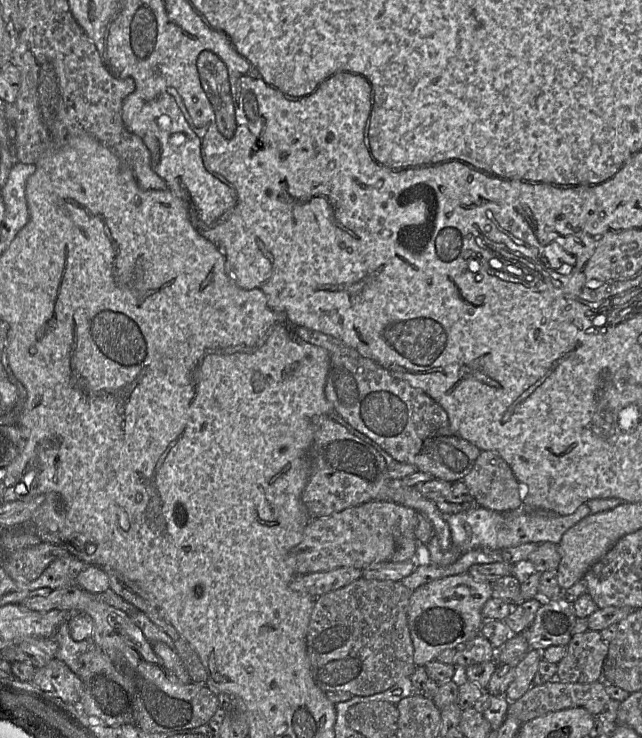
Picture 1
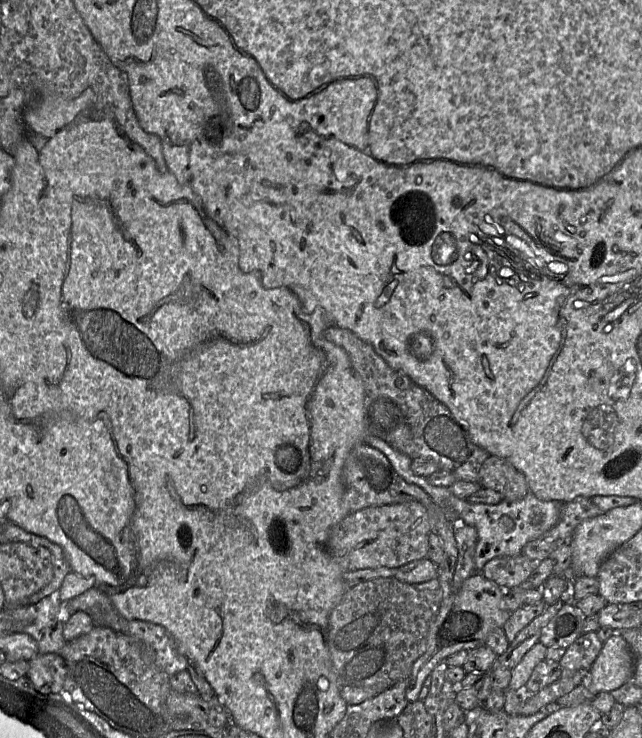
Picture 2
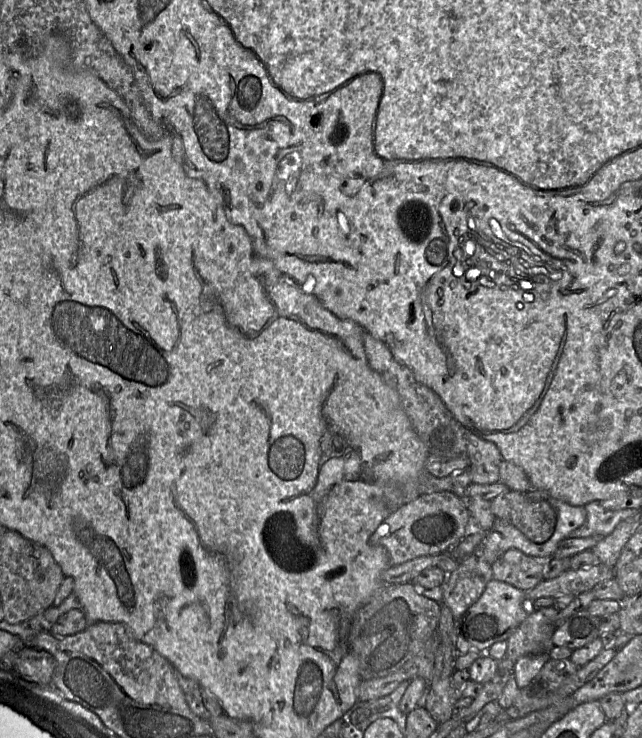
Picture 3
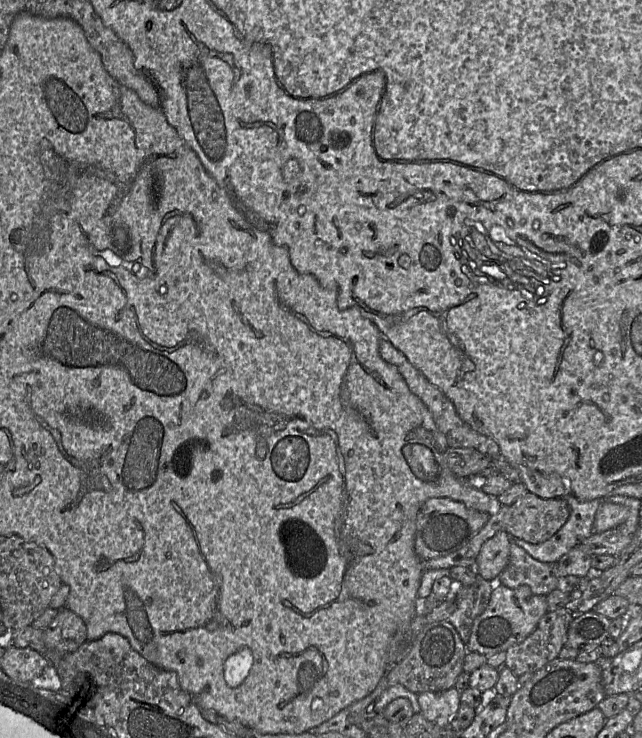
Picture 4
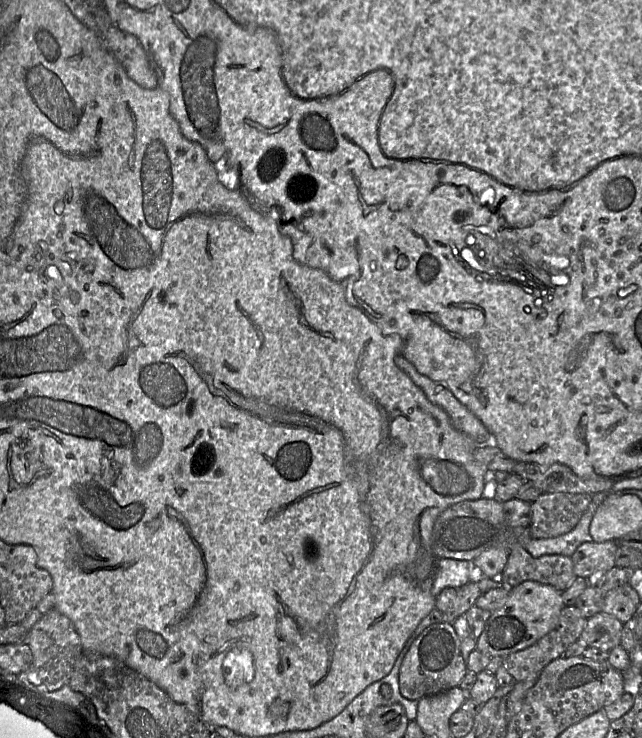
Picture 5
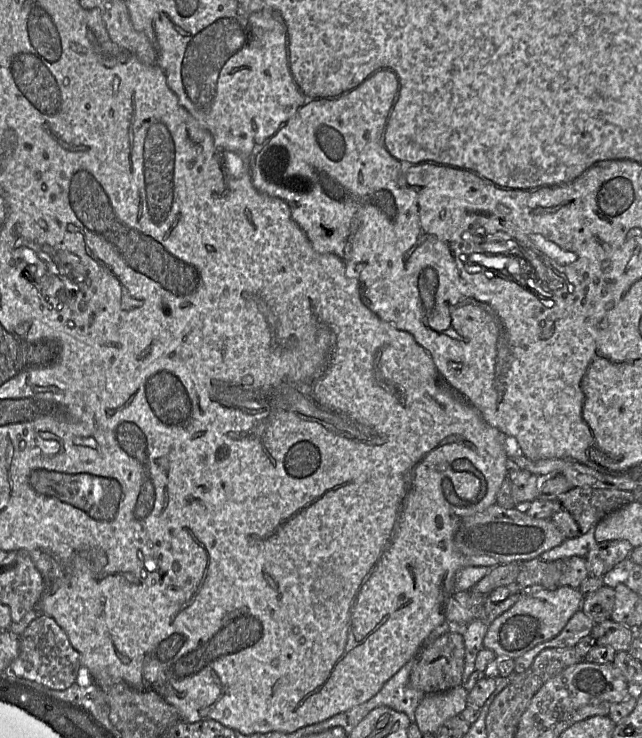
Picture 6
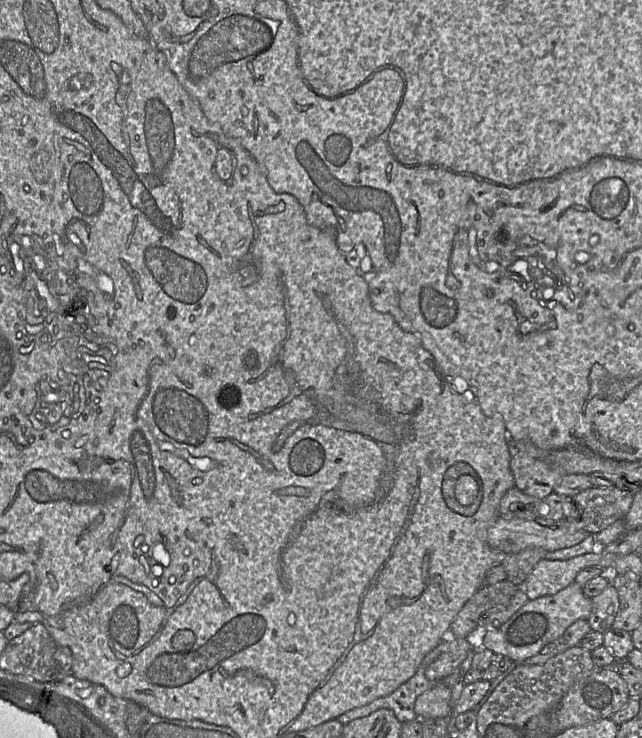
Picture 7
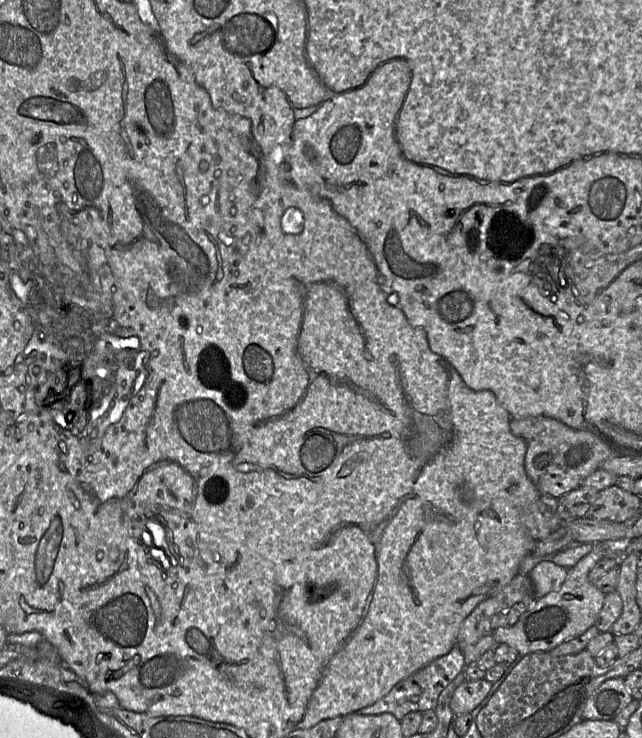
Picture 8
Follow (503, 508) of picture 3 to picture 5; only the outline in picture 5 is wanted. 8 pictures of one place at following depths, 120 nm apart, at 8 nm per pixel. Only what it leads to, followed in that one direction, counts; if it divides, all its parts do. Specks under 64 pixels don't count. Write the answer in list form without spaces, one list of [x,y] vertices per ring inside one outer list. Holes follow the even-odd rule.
[[[544,493],[531,503],[531,523],[528,527],[532,539],[549,539],[564,535],[575,528],[587,511],[593,494]]]

